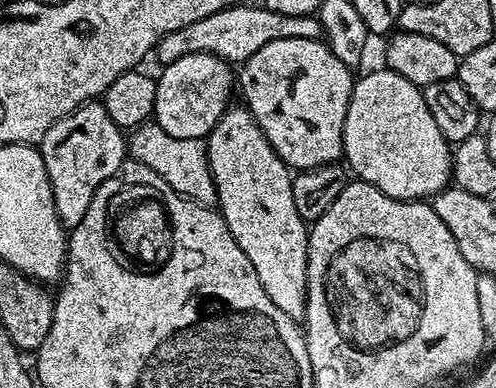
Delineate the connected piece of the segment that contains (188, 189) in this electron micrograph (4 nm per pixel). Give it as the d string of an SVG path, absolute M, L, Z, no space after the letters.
M146 122L132 133L127 152L132 159L143 162L143 166L151 166L155 174L159 174L178 194L186 196L188 200L196 200L206 206L216 201L217 187L209 169L209 153L201 140L171 138L171 134L167 134L167 130L163 130L157 123Z

